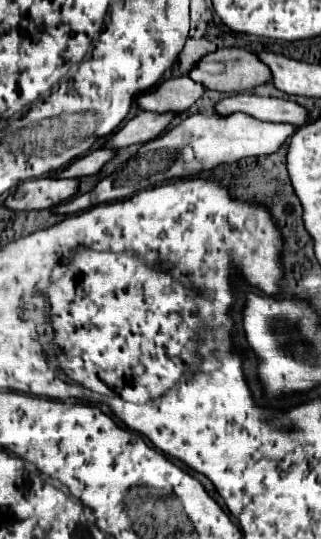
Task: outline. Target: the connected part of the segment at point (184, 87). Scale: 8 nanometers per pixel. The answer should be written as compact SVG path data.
M174 77L162 81L154 91L138 95L138 107L154 113L182 113L190 109L206 89L190 77Z

